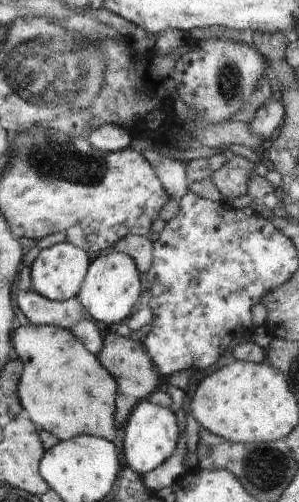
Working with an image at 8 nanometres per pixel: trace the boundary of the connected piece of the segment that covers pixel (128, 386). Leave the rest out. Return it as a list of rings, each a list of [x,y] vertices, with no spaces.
[[[116,332],[107,335],[99,358],[119,381],[117,419],[118,427],[124,428],[137,406],[163,387],[165,379],[144,343],[123,337]]]

